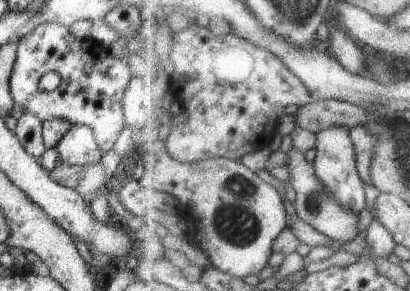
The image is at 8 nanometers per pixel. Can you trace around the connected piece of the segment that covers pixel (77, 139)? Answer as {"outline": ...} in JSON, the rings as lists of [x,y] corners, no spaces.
{"outline":[[[72,125],[55,146],[59,162],[72,166],[96,164],[103,155],[93,130],[86,125]]]}

